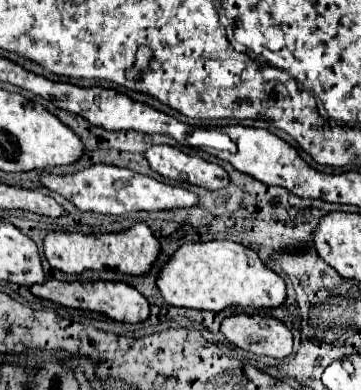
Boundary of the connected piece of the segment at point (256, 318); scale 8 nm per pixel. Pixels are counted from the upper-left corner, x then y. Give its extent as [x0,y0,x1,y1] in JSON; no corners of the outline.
[221,315,291,359]

